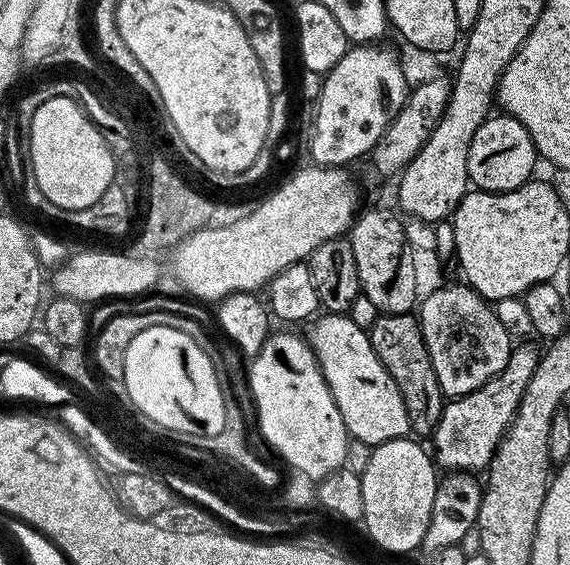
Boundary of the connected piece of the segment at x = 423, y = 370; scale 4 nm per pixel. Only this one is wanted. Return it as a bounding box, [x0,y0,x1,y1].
[369,314,445,434]

